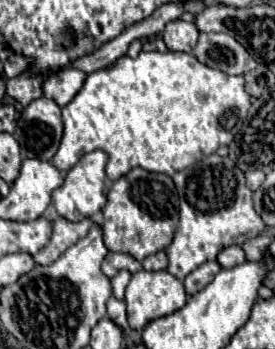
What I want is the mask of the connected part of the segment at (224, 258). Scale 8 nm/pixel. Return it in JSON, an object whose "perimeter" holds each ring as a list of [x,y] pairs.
{"perimeter":[[[228,246],[218,254],[216,260],[220,262],[222,268],[234,268],[234,266],[246,262],[246,252],[242,246]]]}

